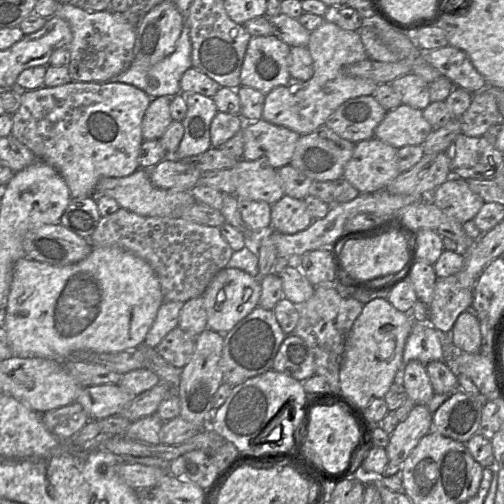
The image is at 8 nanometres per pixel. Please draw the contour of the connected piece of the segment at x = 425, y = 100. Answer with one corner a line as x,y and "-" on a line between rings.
406,74
391,83
402,104
424,110
430,103
430,83
416,74

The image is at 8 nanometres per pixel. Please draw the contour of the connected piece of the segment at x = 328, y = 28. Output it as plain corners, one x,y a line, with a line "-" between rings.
323,21
316,29
310,32
307,44
313,59
313,76
307,81
290,78
284,85
278,86
266,94
262,119
272,124
290,129
299,135
307,135
324,126
331,114
345,101
359,96
373,95
379,84
370,79
349,77
344,74
344,67
368,58
359,32
345,30
338,25

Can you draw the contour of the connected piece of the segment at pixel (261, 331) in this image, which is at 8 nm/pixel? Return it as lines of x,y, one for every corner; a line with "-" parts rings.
257,306
231,330
223,334
221,370
223,382
237,386
247,379
260,375
270,369
278,349
286,337
272,310

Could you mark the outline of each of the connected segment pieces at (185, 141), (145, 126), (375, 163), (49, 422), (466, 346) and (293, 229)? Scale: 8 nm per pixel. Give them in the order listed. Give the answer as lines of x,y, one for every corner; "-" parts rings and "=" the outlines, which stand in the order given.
193,92
182,94
185,94
185,101
187,104
186,115
181,121
184,127
184,135
175,154
169,155
174,156
175,159
178,160
201,154
212,147
210,141
210,124
218,112
212,97
=
169,96
151,98
151,102
142,120
142,136
144,140
160,139
173,118
170,114
=
374,137
359,141
344,167
343,178
360,193
382,190
400,174
397,153
397,148
=
77,402
42,414
45,427
62,439
69,439
90,420
90,416
=
471,309
458,316
451,332
451,343
460,351
480,353
482,345
480,322
=
284,195
271,205
271,229
282,234
295,234
314,221
304,199

